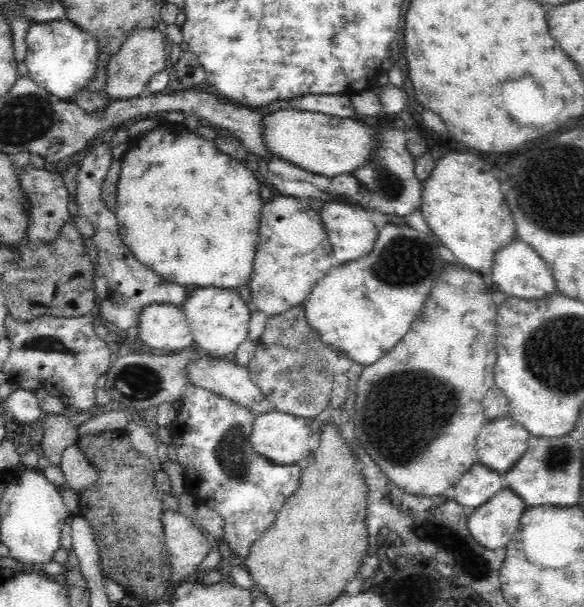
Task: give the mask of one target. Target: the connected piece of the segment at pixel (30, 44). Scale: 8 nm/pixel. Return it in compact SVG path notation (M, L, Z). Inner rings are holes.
M54 20L46 23L34 22L26 35L27 53L25 63L27 76L44 91L58 96L61 100L74 101L94 77L100 58L97 41L90 34L75 27L72 22Z

